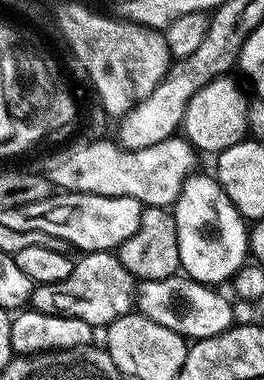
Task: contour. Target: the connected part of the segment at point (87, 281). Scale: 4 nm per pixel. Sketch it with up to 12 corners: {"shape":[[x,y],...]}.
{"shape":[[83,253],[69,279],[36,285],[38,313],[112,325],[137,281],[118,256]]}

